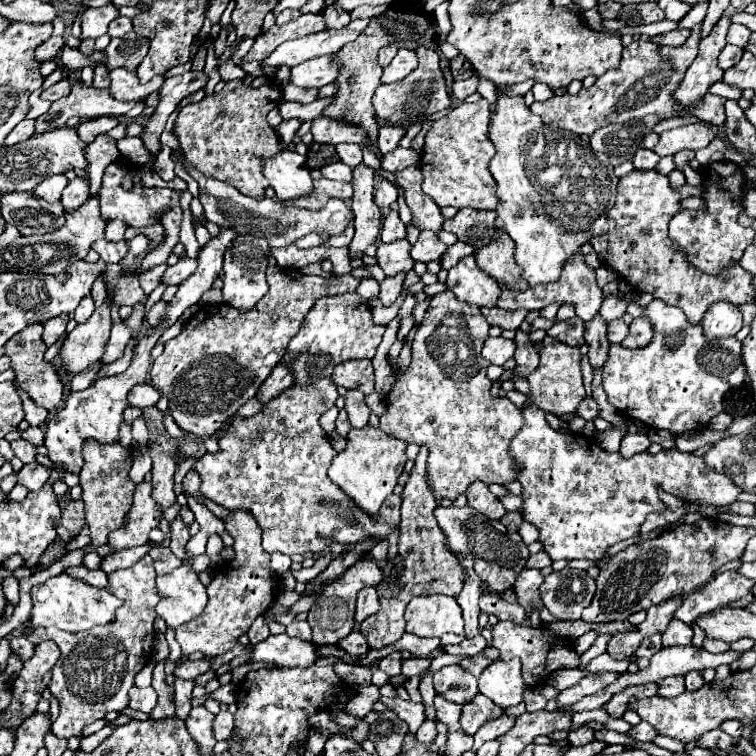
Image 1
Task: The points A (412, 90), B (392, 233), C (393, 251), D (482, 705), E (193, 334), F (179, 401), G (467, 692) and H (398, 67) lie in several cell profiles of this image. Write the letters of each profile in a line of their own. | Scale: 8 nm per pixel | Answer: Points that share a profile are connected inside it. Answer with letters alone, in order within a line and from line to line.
A
B
C
D
E F
G
H

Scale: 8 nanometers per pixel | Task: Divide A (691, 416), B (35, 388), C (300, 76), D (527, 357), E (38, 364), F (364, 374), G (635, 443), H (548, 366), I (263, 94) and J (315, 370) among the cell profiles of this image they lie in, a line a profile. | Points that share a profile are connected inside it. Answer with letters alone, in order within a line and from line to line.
A
B E
C
D
F
G
H
I
J

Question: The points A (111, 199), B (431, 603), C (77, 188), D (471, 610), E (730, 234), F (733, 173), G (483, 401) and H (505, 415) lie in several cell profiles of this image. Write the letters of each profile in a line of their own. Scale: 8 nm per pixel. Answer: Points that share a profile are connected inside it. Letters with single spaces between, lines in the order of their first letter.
A
B
C
D
E F
G H

